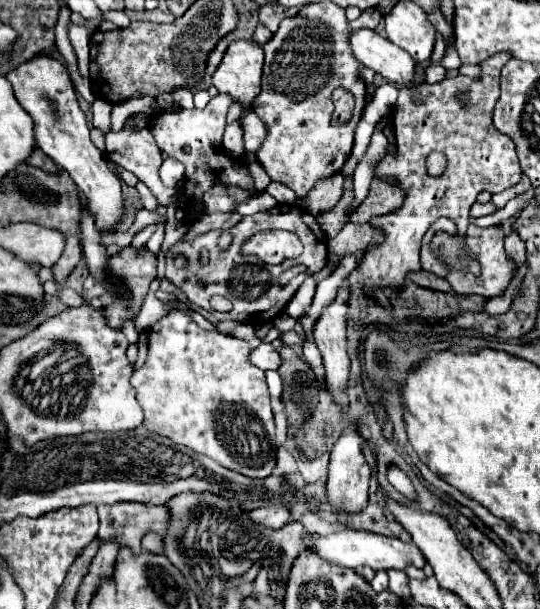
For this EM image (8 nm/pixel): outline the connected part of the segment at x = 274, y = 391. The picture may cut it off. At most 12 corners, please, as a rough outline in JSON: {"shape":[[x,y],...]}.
{"shape":[[265,372],[271,398],[281,402],[283,382],[279,372]]}

